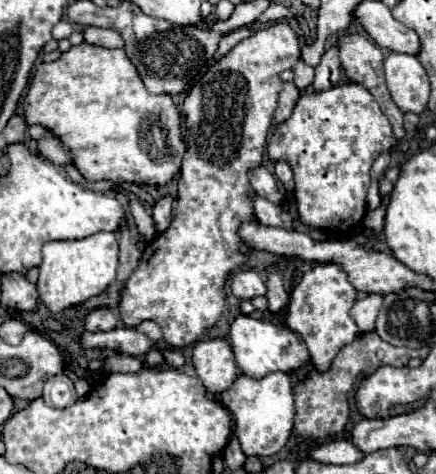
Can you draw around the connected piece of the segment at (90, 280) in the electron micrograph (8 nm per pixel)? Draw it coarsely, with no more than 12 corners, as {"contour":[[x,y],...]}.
{"contour":[[115,232],[43,246],[37,290],[51,312],[117,274]]}

